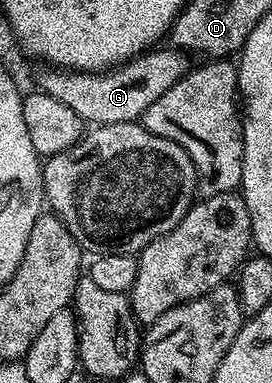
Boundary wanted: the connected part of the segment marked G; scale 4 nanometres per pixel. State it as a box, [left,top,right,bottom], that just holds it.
[37,48,192,126]

